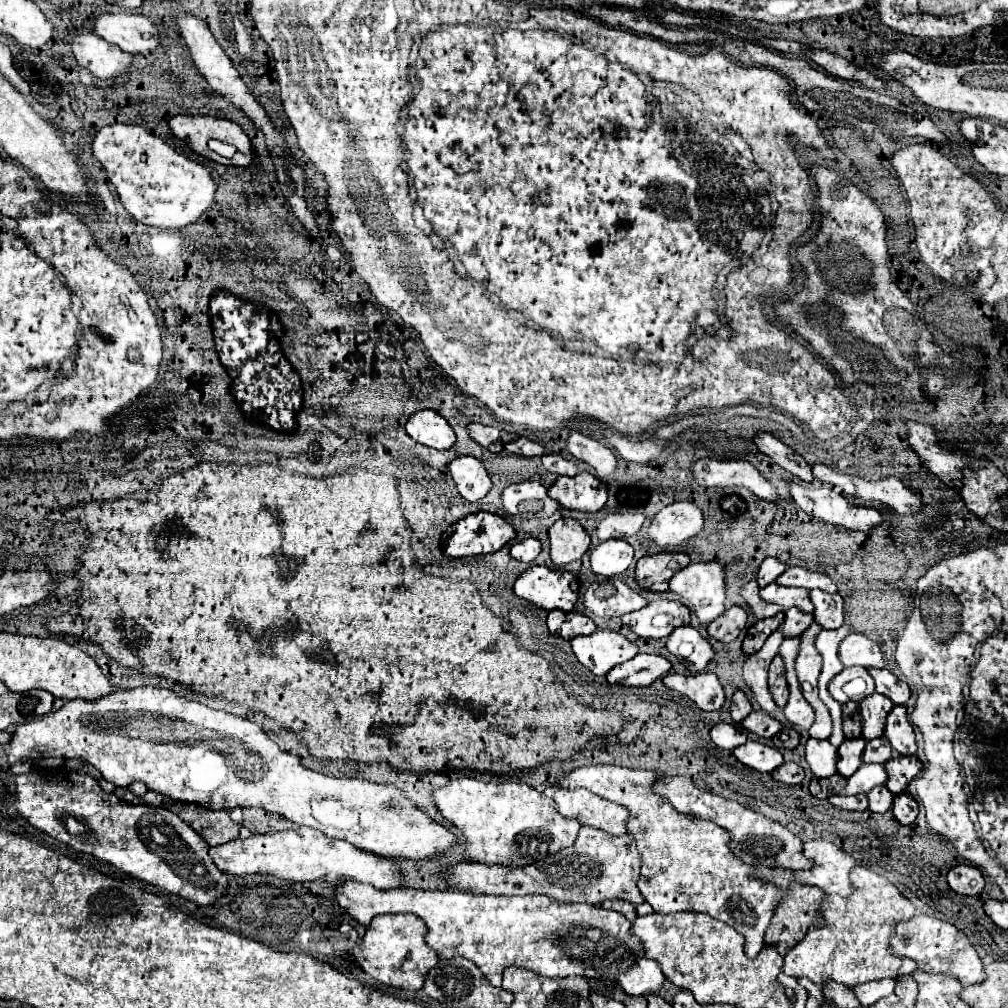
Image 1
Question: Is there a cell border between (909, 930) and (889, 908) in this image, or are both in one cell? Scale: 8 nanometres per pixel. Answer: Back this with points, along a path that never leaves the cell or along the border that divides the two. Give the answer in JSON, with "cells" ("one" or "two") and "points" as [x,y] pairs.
{"cells":"two","points":[[917,913],[912,919],[900,922],[895,927],[894,935],[890,940],[892,952],[896,956],[916,961],[917,969]]}

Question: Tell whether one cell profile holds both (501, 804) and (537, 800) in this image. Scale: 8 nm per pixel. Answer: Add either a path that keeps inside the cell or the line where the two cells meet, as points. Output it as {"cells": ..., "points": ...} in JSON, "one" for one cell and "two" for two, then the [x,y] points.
{"cells":"one","points":[[522,805]]}

